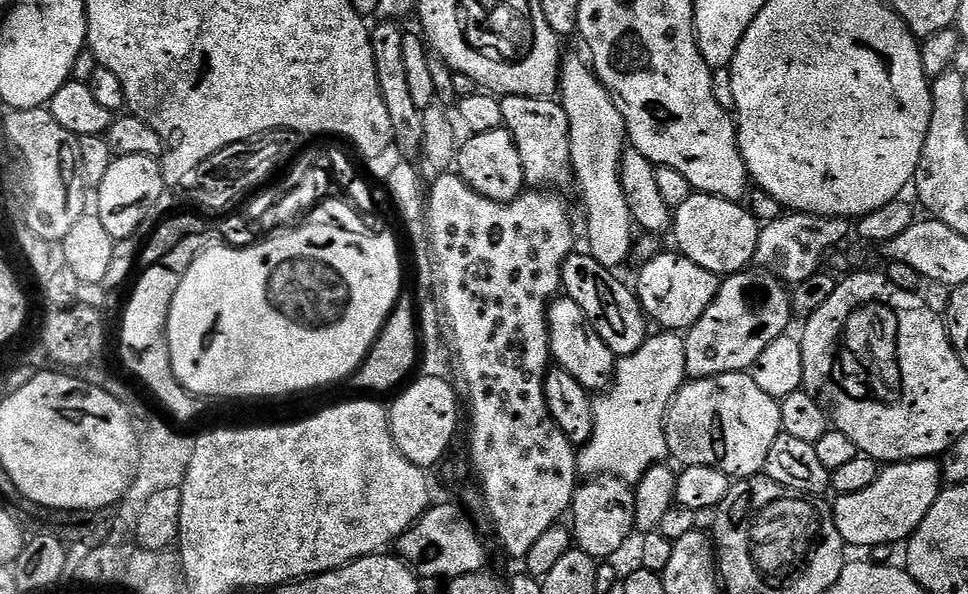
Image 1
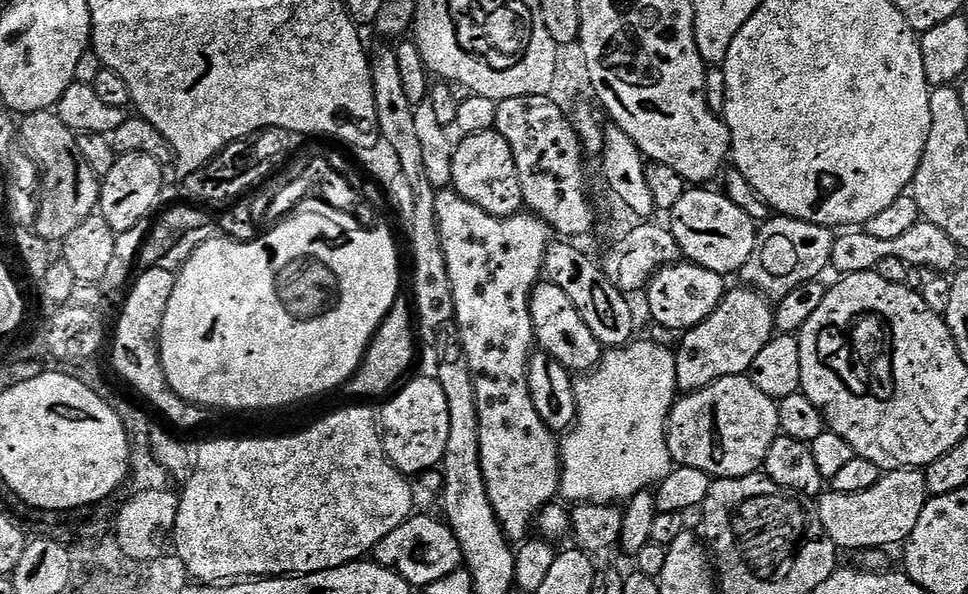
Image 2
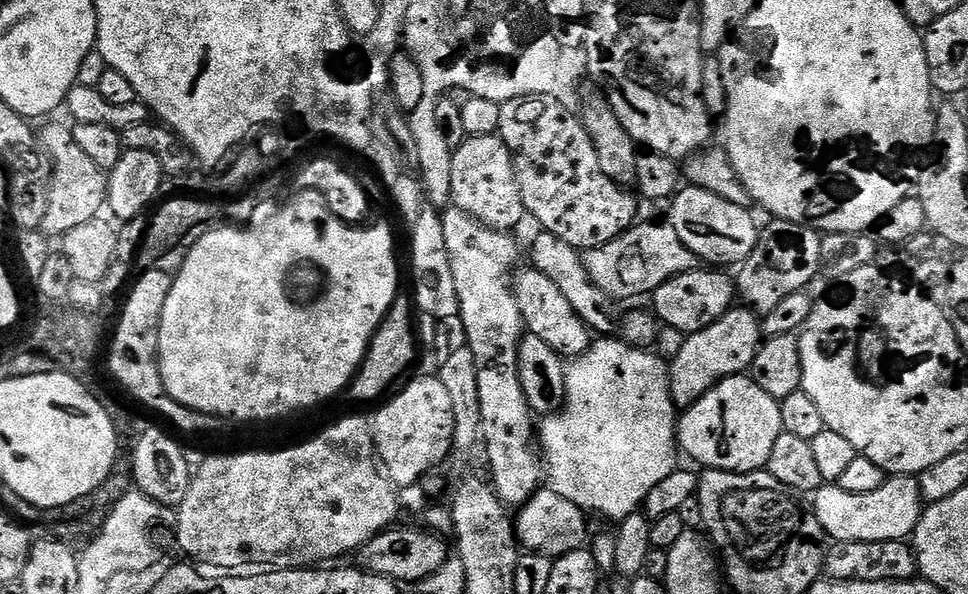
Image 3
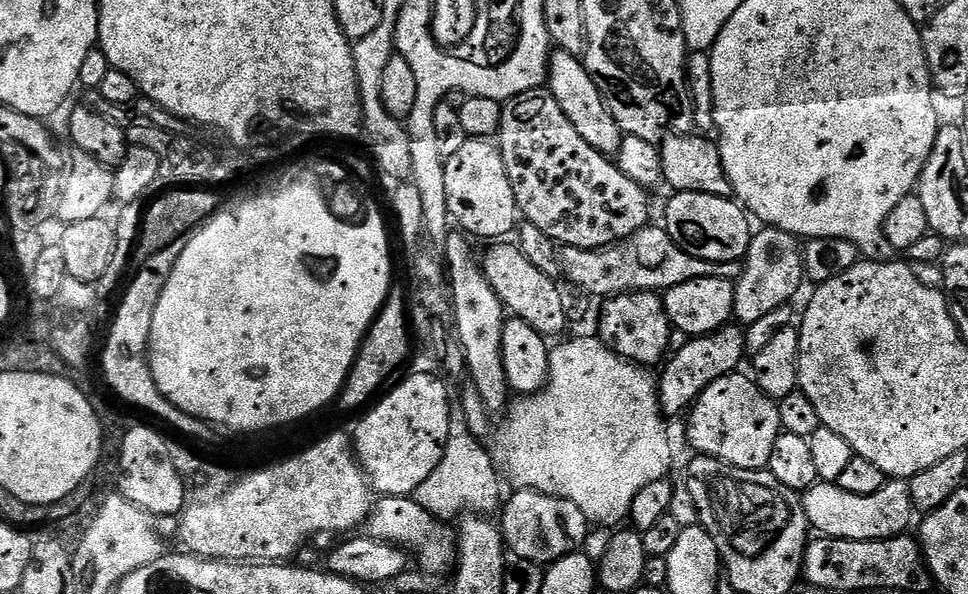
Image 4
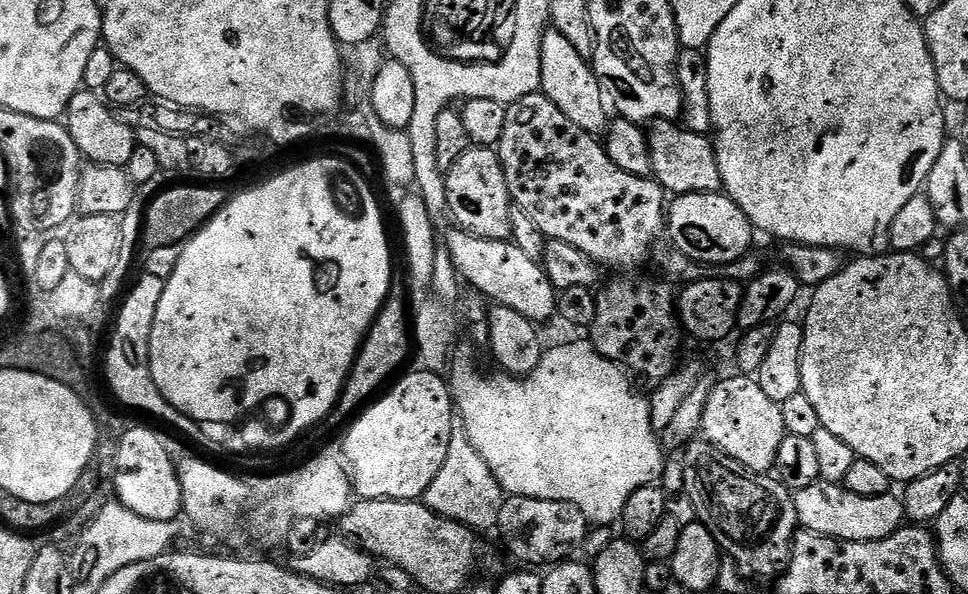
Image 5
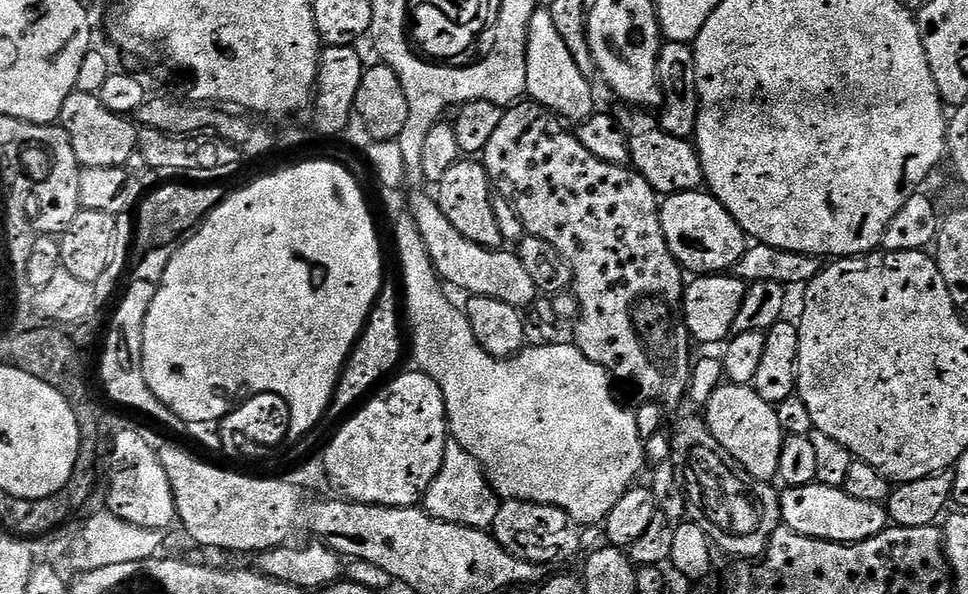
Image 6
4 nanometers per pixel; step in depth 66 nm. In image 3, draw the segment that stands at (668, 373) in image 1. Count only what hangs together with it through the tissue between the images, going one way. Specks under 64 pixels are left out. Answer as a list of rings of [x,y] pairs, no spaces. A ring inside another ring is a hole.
[[[596,338],[588,346],[588,351],[581,356],[571,357],[570,363],[564,369],[564,398],[565,401],[559,412],[545,415],[544,420],[538,424],[538,444],[544,447],[542,460],[546,465],[546,480],[550,488],[561,495],[562,498],[569,499],[575,506],[581,508],[585,514],[593,516],[605,516],[608,520],[622,522],[627,516],[632,516],[635,512],[641,511],[646,494],[658,486],[658,482],[670,478],[672,472],[677,471],[676,456],[678,457],[678,445],[676,443],[676,425],[678,423],[678,409],[672,401],[670,394],[670,378],[668,377],[669,361],[663,360],[660,356],[655,356],[652,350],[636,348],[633,344],[627,344],[622,338]]]

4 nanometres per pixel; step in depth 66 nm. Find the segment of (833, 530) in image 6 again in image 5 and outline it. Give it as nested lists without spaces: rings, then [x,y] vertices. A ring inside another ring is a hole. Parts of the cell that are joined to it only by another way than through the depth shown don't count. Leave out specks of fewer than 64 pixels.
[[[817,482],[798,490],[792,497],[797,525],[803,531],[835,540],[850,542],[874,542],[897,532],[905,523],[904,505],[896,494],[878,498],[862,498],[850,494],[850,490],[838,484]]]

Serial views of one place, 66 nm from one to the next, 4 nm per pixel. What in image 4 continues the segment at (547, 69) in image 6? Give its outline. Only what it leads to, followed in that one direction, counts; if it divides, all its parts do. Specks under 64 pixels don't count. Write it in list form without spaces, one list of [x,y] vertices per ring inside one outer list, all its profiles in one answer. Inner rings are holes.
[[[553,51],[548,57],[546,88],[556,99],[558,106],[562,106],[562,114],[570,118],[574,130],[578,130],[578,134],[582,134],[582,138],[586,138],[586,142],[590,142],[590,146],[594,146],[594,150],[598,150],[603,156],[615,157],[616,151],[622,146],[625,133],[620,131],[620,123],[612,117],[612,111],[605,104],[604,95],[592,80],[583,59],[571,56],[569,52]]]

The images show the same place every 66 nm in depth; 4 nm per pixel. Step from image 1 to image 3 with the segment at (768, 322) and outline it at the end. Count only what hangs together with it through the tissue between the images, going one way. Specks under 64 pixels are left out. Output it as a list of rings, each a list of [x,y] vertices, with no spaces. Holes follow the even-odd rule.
[[[733,306],[728,309],[725,316],[718,318],[718,322],[706,326],[706,330],[698,330],[685,335],[683,340],[684,345],[677,350],[676,357],[671,357],[668,366],[670,394],[672,395],[672,401],[680,410],[698,402],[698,398],[705,396],[714,385],[721,384],[726,378],[747,373],[751,369],[762,343],[762,320],[757,313],[747,306]]]

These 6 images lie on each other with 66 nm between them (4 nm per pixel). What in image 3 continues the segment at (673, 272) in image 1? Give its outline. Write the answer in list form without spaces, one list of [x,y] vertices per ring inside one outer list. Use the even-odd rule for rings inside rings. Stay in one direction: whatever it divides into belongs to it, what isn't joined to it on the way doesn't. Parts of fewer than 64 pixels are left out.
[[[701,270],[682,274],[670,278],[670,282],[662,282],[658,290],[650,297],[651,307],[654,315],[661,325],[673,328],[679,334],[691,334],[698,330],[706,330],[718,318],[722,318],[728,313],[728,309],[733,307],[737,299],[736,285],[731,275],[727,276],[724,270]]]

